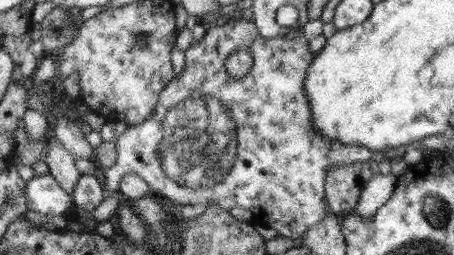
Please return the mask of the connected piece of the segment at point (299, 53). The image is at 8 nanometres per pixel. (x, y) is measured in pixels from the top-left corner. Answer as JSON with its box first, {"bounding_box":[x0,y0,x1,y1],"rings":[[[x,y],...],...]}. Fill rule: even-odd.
{"bounding_box":[101,17,375,239],"rings":[[[242,17],[238,19],[230,19],[224,25],[216,27],[211,26],[206,30],[204,38],[200,41],[194,42],[185,51],[185,65],[182,73],[178,74],[176,78],[161,91],[158,103],[154,108],[153,115],[144,120],[141,124],[135,125],[130,129],[124,130],[124,133],[119,133],[115,139],[117,149],[117,160],[112,167],[101,168],[102,184],[106,197],[113,195],[119,189],[119,183],[123,175],[127,173],[135,173],[141,177],[152,189],[152,193],[158,194],[163,200],[169,203],[180,205],[198,205],[198,203],[206,203],[206,205],[213,208],[220,208],[226,211],[235,211],[237,208],[243,207],[252,213],[250,223],[253,225],[264,225],[268,229],[274,229],[284,237],[296,239],[303,237],[312,226],[316,226],[319,221],[322,221],[324,216],[330,215],[328,212],[327,202],[325,201],[325,177],[329,167],[337,165],[348,165],[349,163],[365,162],[372,160],[372,155],[375,151],[367,147],[360,147],[356,145],[342,145],[335,139],[326,139],[321,133],[315,131],[313,123],[311,122],[312,112],[307,100],[307,93],[305,92],[305,75],[310,65],[314,63],[315,53],[309,50],[309,42],[302,37],[293,39],[286,39],[284,37],[276,37],[272,39],[264,39],[259,35],[259,31],[255,23],[251,20],[244,20]],[[239,49],[249,49],[252,54],[252,70],[250,70],[244,77],[233,78],[230,77],[228,70],[224,67],[224,62],[228,59],[231,53]]]}

